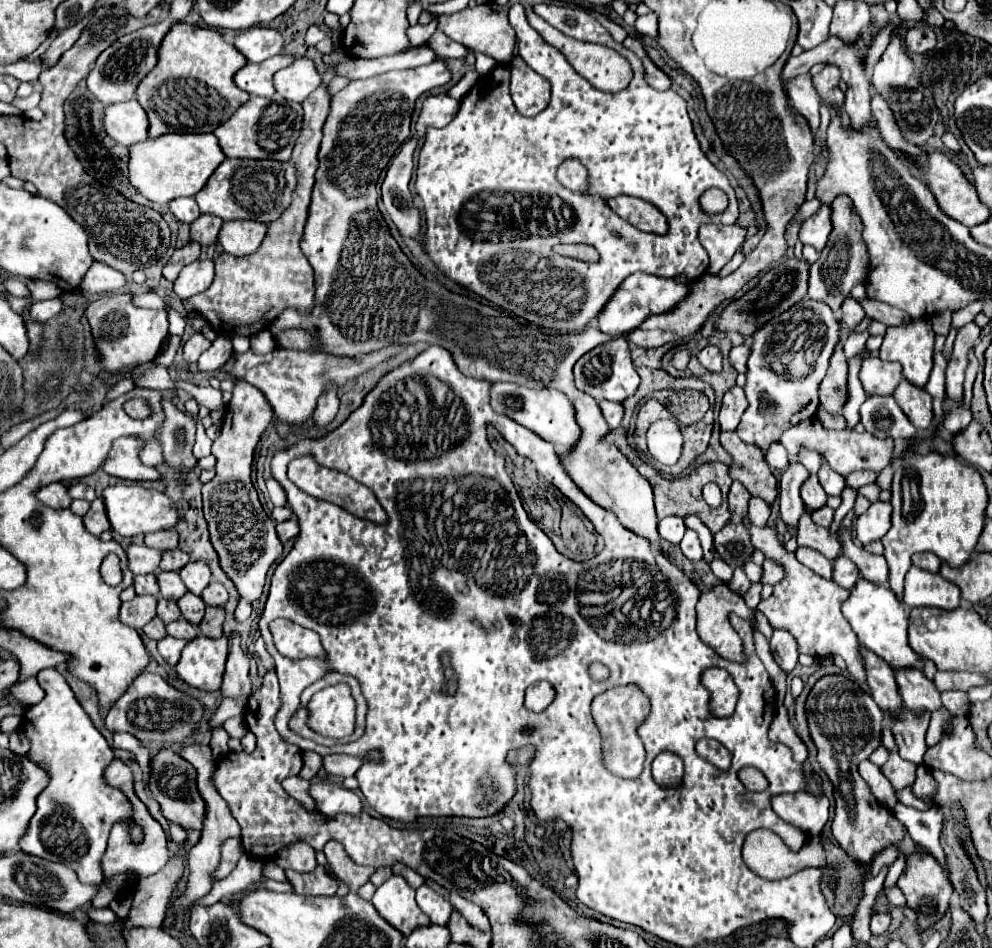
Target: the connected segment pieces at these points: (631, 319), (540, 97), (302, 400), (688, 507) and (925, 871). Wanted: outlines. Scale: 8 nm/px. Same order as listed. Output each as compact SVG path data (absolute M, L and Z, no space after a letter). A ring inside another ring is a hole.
M632 273L622 281L616 295L610 299L610 303L604 307L604 311L598 317L598 329L608 333L610 337L618 339L634 331L642 325L650 315L660 315L676 307L678 301L682 301L690 293L692 281L676 281L676 279L664 279L648 273Z
M516 55L510 63L512 75L512 99L516 109L524 116L535 116L543 111L550 101L550 83Z
M392 345L368 355L358 355L358 357L332 357L324 353L302 353L302 351L292 351L292 349L274 349L268 355L256 355L252 351L246 351L242 355L232 353L230 359L218 369L226 375L232 375L236 379L244 379L250 385L258 387L268 403L272 405L274 413L286 421L286 423L304 423L316 409L316 401L322 393L322 385L328 385L328 381L336 385L344 385L346 381L358 377L366 369L382 363L384 359L396 355L400 351L400 345Z
M706 463L706 465L698 467L698 469L694 469L688 477L680 477L680 479L664 479L664 477L660 477L654 469L650 469L650 475L652 475L652 479L656 477L652 489L654 489L654 503L656 503L658 519L664 519L664 517L668 517L668 515L680 515L680 517L696 515L696 517L702 519L702 523L704 523L712 533L718 533L718 531L728 523L728 519L730 519L730 515L732 515L730 509L728 509L728 503L726 503L726 495L728 495L730 483L732 483L732 479L730 479L730 475L728 475L728 465L724 465L724 463ZM710 481L714 481L714 483L722 489L722 493L724 493L724 503L722 503L722 507L718 507L718 509L708 507L708 505L704 503L704 499L702 499L702 487L704 487L706 483L710 483Z
M914 851L912 855L908 855L906 869L898 879L898 889L904 893L908 907L912 911L916 911L920 929L930 927L936 919L944 917L948 903L950 903L950 895L952 895L952 885L948 881L948 875L944 873L942 865L930 853L922 853L922 851Z

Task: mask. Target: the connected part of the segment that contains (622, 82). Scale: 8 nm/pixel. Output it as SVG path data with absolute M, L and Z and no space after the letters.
M547 22L539 24L537 31L548 45L560 49L560 51L568 57L570 65L572 65L586 81L590 81L596 89L600 89L600 91L604 92L616 93L625 89L630 83L633 77L630 64L618 52L610 49L610 47L604 47L604 45L598 45L598 43L576 41L576 39L572 39L572 37L566 37L564 33L560 33L558 29L552 27Z

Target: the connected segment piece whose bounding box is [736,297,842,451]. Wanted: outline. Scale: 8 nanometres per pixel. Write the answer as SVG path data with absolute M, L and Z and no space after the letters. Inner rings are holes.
M804 297L802 301L798 301L796 305L792 305L792 309L788 309L788 311L784 311L780 317L776 317L774 321L768 321L768 325L764 325L764 327L760 327L754 335L752 335L752 353L750 353L750 359L748 359L748 383L746 383L746 387L744 387L744 391L746 391L746 397L748 397L748 409L744 411L744 417L742 417L742 421L740 421L740 425L738 425L738 429L736 429L736 433L742 437L742 441L746 441L746 443L754 443L754 445L758 445L762 451L766 451L768 449L768 445L772 445L772 443L776 443L776 441L780 441L780 435L786 431L786 429L790 429L792 425L798 425L800 421L804 421L804 419L812 419L812 417L816 417L816 413L818 413L818 387L820 387L820 381L824 379L824 373L826 373L826 369L828 369L828 359L830 359L830 355L832 355L832 351L834 351L834 345L840 341L840 337L842 337L842 323L840 321L836 321L836 317L834 317L834 313L830 311L830 307L828 305L824 305L824 303L818 303L818 301L812 301L812 299L808 299L808 297ZM800 361L806 361L806 365L808 365L808 373L804 375L804 373L798 373L798 367L802 365Z

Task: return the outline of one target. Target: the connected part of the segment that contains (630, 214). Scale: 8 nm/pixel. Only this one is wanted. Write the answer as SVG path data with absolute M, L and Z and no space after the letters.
M618 195L606 201L608 207L618 213L624 221L628 221L630 225L634 225L640 231L646 233L658 233L664 235L668 231L668 223L664 213L660 213L660 209L656 209L656 205L638 199L638 197L630 197L630 195Z

